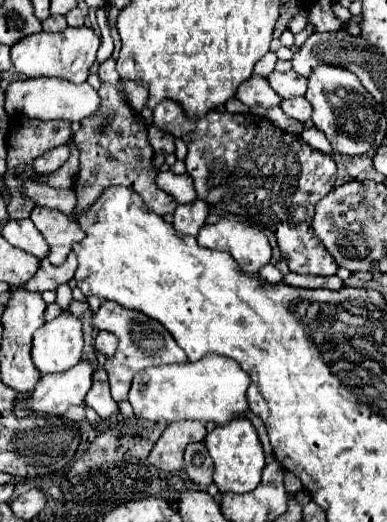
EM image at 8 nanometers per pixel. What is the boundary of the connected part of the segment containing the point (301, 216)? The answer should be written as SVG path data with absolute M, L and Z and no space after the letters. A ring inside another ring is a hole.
M165 100L155 106L153 122L161 130L187 142L187 172L195 182L199 200L219 212L241 216L269 228L291 272L317 276L331 276L337 272L337 262L311 228L315 204L331 190L331 178L335 182L337 166L331 154L311 148L299 136L285 134L267 118L253 114L211 110L205 118L191 120L181 110L181 104Z

